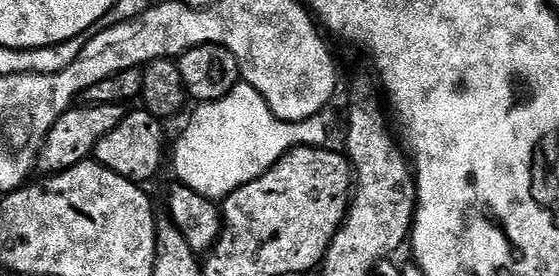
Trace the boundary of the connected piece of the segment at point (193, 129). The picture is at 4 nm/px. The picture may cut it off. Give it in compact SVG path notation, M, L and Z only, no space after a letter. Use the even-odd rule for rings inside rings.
M244 81L235 82L234 87L222 98L199 102L196 107L198 108L191 113L178 144L175 147L173 144L172 159L174 155L177 182L211 201L221 201L248 181L260 178L294 147L320 147L327 142L326 123L322 117L301 119L295 123L278 119L272 113L272 109L268 109L264 97L260 97L260 93L256 93L256 89L252 89L252 85Z

